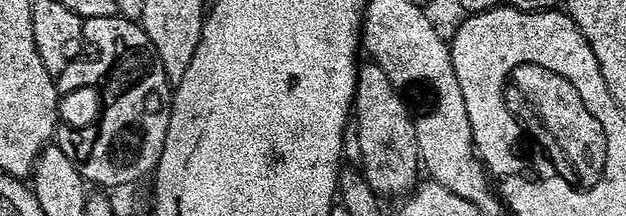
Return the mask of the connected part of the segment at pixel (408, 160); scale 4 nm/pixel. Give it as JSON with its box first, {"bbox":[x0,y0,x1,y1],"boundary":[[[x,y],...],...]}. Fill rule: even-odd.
{"bbox":[352,61,423,197],"boundary":[[[365,61],[358,66],[357,94],[353,100],[352,114],[359,127],[360,152],[362,154],[359,167],[364,171],[365,179],[371,185],[374,193],[382,197],[388,197],[388,195],[404,197],[410,194],[419,182],[417,170],[420,172],[423,167],[419,145],[415,137],[415,125],[413,124],[415,115],[412,110],[409,112],[404,98],[406,99],[406,96],[393,84],[391,77],[387,77],[387,73],[383,73],[383,69],[379,69],[377,63]]]}

